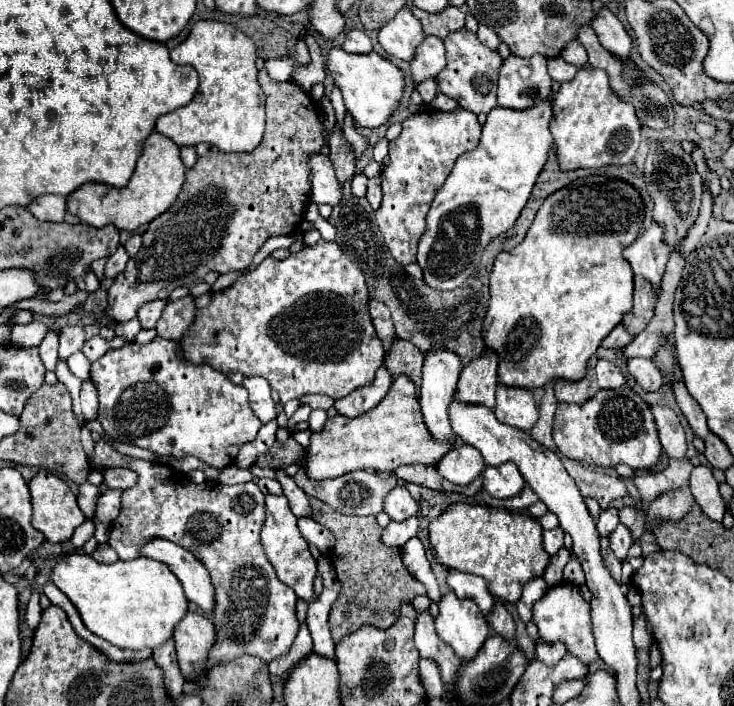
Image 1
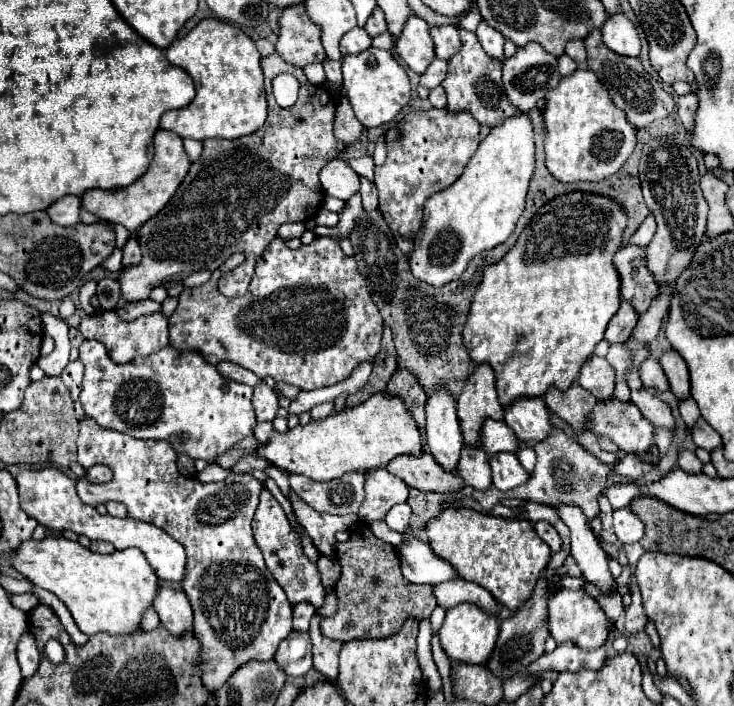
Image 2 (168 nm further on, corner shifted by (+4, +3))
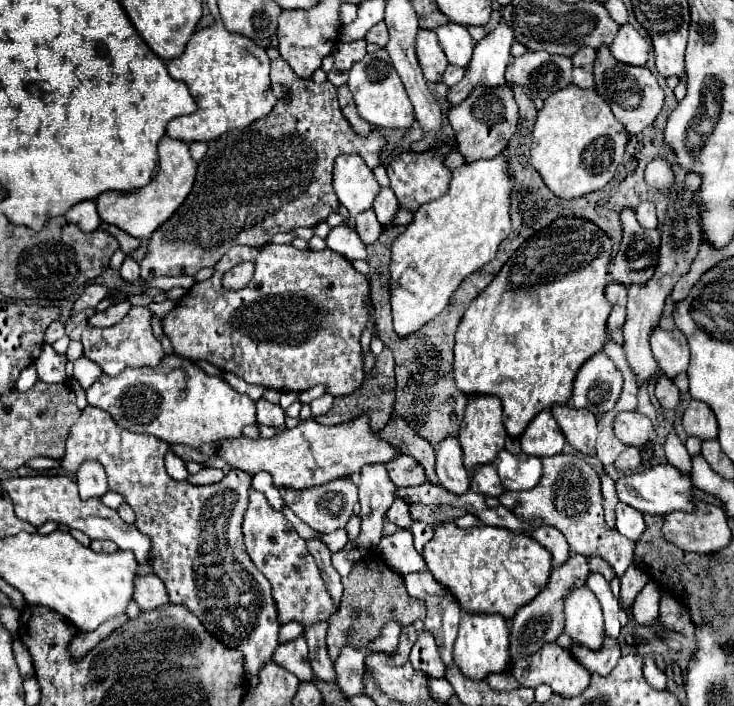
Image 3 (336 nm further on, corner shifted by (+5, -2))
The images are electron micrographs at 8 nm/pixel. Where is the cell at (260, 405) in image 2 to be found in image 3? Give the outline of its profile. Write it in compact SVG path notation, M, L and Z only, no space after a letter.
M260 399L260 401L256 401L256 409L258 409L258 423L270 425L270 427L274 427L278 431L286 429L284 409L278 403L268 403L268 401Z

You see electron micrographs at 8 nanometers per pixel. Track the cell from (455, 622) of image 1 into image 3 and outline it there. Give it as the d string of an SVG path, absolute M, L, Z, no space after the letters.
M464 613L460 621L460 631L454 643L454 663L462 669L462 673L474 681L484 681L488 673L506 671L510 665L510 631L508 623L502 615L470 615Z

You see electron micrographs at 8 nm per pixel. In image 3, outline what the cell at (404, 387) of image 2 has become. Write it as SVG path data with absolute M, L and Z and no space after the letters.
M392 417L388 421L388 425L378 433L386 443L390 443L392 447L398 447L402 455L410 455L414 457L422 467L424 467L424 473L426 473L426 479L428 483L438 483L436 479L436 471L434 471L434 449L432 445L422 439L418 433L414 433L408 423L404 423L402 417Z

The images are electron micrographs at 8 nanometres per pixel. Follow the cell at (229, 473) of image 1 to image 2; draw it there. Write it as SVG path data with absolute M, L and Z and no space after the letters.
M209 464L205 470L201 470L197 474L197 480L201 480L201 482L217 482L217 480L225 480L229 474L231 474L231 470L221 468L217 464Z

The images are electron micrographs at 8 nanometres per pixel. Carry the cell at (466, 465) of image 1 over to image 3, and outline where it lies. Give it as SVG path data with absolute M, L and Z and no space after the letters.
M482 465L476 469L476 473L472 475L474 487L482 493L482 495L490 495L490 497L500 497L502 493L506 493L504 485L500 483L500 477L494 469L494 465Z

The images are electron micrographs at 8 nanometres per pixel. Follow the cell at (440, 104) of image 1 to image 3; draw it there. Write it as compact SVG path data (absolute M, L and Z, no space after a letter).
M500 21L496 31L488 33L476 47L472 61L466 67L466 75L450 87L448 101L452 105L462 103L474 87L500 87L506 85L506 65L510 63L510 47L514 43L512 29Z

